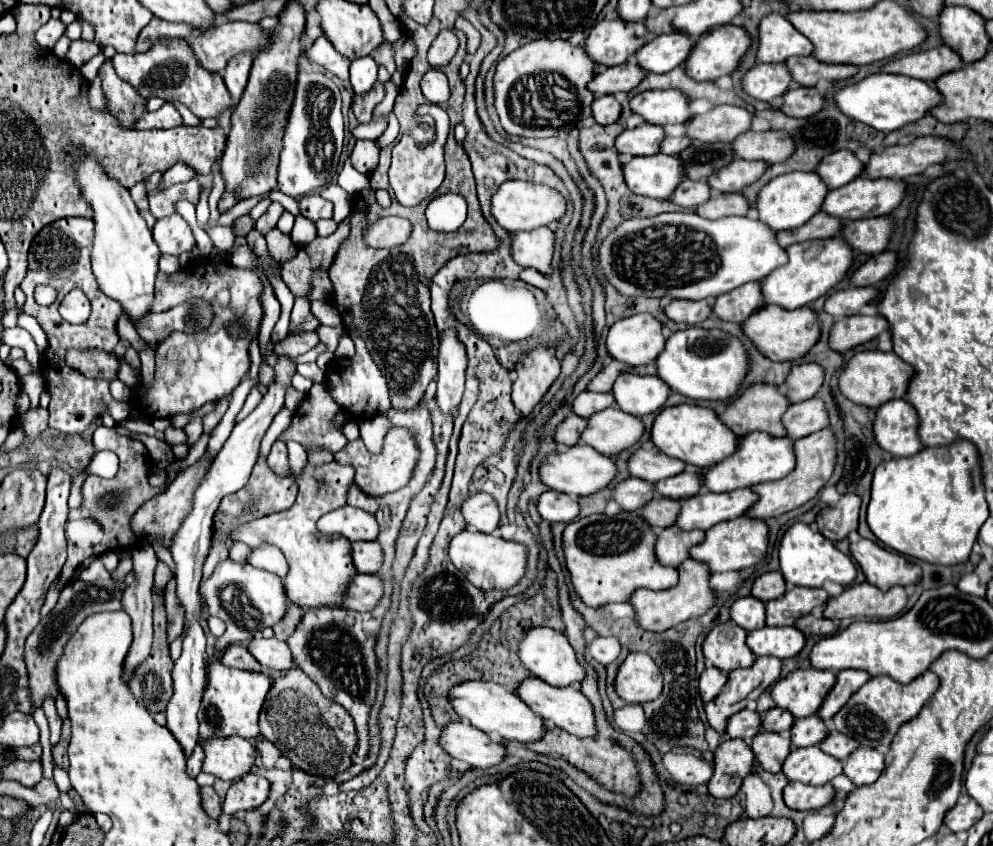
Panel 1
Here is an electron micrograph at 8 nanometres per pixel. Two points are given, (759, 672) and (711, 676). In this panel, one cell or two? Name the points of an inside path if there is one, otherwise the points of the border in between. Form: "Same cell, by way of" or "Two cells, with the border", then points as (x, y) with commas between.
Two cells, with the border (705, 704), (711, 703), (714, 699), (716, 699), (716, 697), (720, 696), (720, 693), (723, 692), (724, 689), (726, 689), (728, 682), (727, 674)

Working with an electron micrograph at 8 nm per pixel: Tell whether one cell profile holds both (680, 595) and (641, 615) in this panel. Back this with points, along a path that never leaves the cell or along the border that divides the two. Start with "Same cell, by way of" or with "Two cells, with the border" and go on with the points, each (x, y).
Same cell, by way of (661, 611)

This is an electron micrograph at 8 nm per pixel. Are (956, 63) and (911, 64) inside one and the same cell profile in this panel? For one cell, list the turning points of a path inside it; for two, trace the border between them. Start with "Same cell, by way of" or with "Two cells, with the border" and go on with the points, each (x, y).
Same cell, by way of (918, 71)

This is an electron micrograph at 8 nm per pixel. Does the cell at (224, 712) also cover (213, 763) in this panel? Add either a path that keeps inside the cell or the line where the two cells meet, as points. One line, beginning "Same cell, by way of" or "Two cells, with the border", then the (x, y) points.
Two cells, with the border (203, 746), (203, 744), (207, 740), (220, 740), (223, 738), (233, 736), (243, 737), (246, 739), (256, 741)

